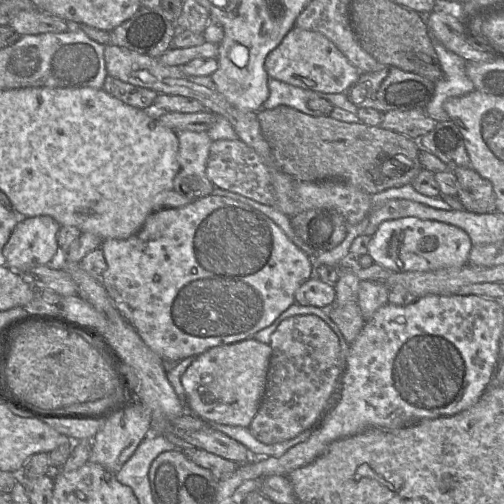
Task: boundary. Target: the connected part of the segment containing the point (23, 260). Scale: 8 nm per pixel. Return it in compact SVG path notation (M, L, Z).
M48 215L18 222L3 247L7 267L21 274L36 266L53 265L60 256L59 228L59 223Z

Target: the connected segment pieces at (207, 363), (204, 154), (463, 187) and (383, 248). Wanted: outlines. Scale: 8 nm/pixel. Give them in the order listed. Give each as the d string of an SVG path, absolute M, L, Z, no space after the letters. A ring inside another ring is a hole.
M246 339L196 356L181 376L191 411L204 421L249 428L265 394L271 354L270 345Z
M184 131L177 133L179 149L179 171L173 180L173 187L177 193L182 193L180 184L184 178L193 177L196 189L183 194L192 201L204 198L213 193L215 186L206 174L207 161L212 140L207 131Z
M471 166L451 168L458 181L456 197L465 210L473 213L492 213L497 210L496 197L489 180L479 175Z
M404 217L384 221L370 241L367 254L374 262L395 272L459 268L469 262L473 244L461 228L436 220Z

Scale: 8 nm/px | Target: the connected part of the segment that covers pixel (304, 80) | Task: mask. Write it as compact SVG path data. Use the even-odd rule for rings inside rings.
M293 27L265 59L270 78L320 93L342 93L357 81L360 71L320 32Z

